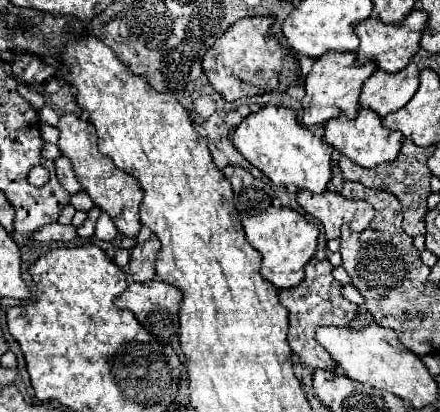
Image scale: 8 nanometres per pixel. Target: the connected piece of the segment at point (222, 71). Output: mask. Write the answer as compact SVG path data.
M271 16L241 18L237 24L233 24L233 28L227 28L223 36L217 38L217 44L213 44L209 52L205 52L201 60L203 72L213 90L219 92L227 102L263 92L281 92L285 90L285 72L297 74L297 60L275 40L269 30L271 24Z

